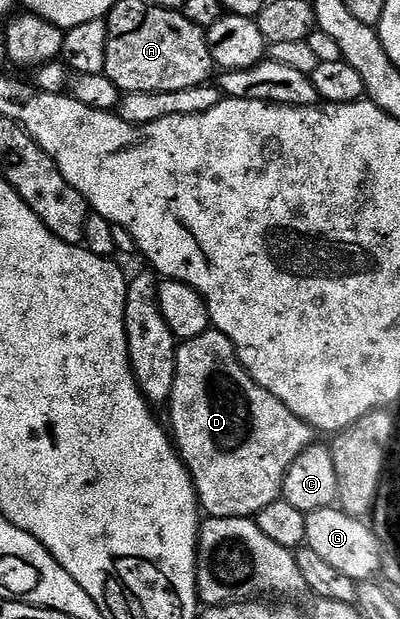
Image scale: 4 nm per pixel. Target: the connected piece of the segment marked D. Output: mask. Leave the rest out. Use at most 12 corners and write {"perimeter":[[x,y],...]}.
{"perimeter":[[212,328],[179,346],[174,441],[212,518],[280,501],[317,437]]}

